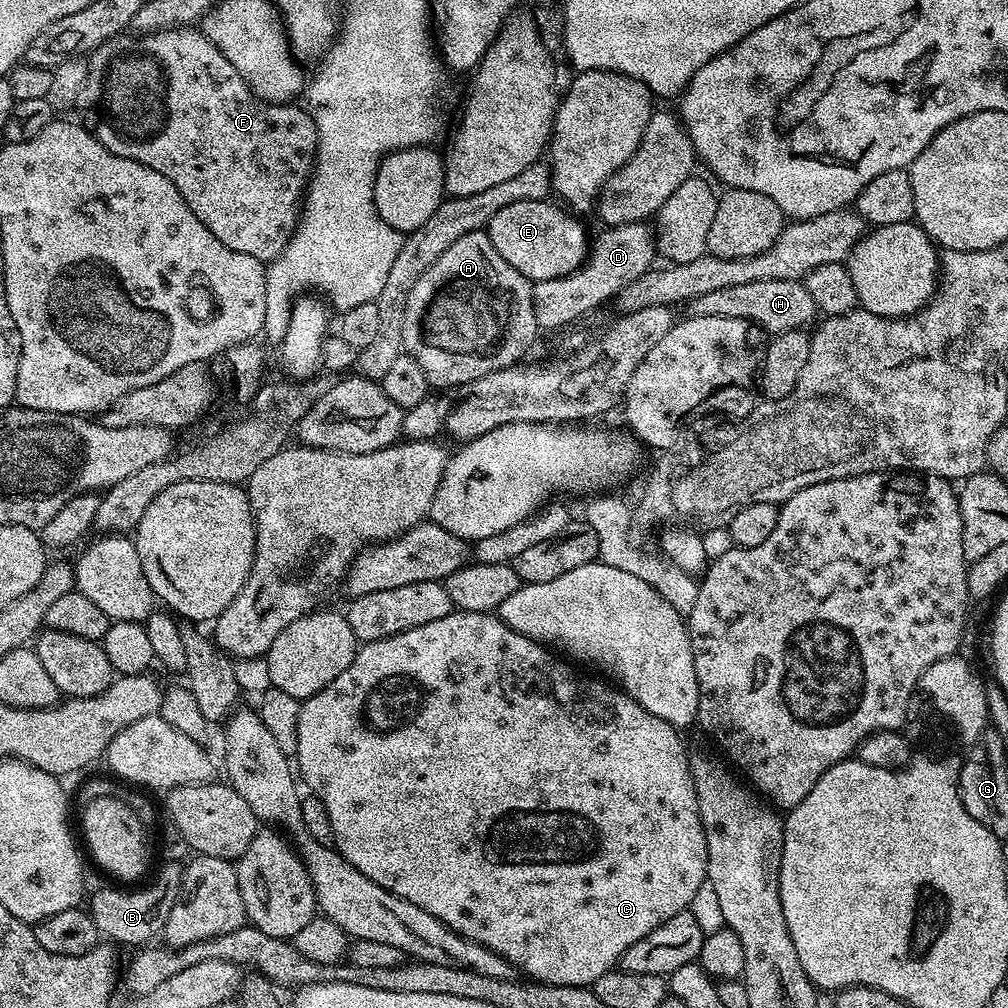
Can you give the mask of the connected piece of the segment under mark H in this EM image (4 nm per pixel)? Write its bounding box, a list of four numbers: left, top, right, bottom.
[690,280,818,334]

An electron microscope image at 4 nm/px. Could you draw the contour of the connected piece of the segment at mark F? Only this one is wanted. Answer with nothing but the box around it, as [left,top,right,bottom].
[75,26,320,262]

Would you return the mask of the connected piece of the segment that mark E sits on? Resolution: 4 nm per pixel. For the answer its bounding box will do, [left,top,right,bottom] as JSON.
[486,199,590,282]

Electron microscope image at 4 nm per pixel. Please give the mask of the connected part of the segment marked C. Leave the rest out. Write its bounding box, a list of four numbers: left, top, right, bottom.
[294,610,708,988]

